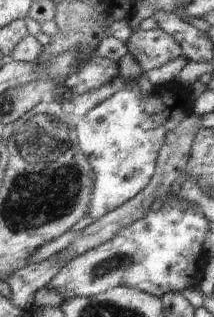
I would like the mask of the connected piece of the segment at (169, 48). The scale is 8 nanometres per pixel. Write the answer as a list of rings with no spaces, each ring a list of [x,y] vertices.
[[[159,26],[153,30],[132,32],[126,44],[129,54],[145,71],[157,69],[184,53],[175,38]]]

